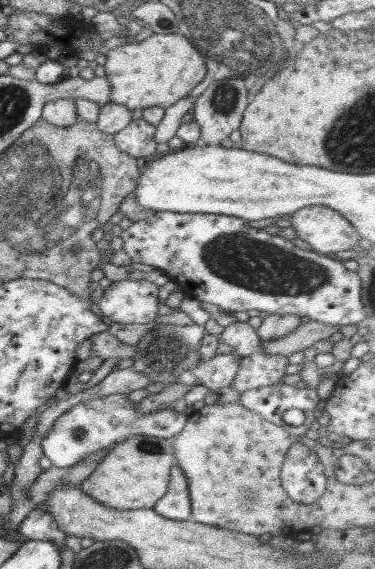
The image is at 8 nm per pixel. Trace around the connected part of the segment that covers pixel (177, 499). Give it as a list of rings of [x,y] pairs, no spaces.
[[[174,464],[170,471],[168,491],[162,499],[156,501],[154,511],[158,514],[178,521],[192,520],[192,502],[188,490],[188,478],[184,476],[182,468]]]

